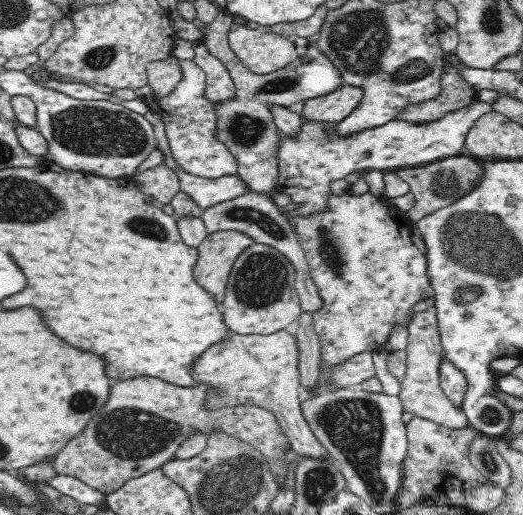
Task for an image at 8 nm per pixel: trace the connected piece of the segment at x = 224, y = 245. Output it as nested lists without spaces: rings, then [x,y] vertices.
[[[219,231],[208,234],[198,247],[199,254],[192,268],[195,283],[207,290],[219,306],[235,259],[251,244],[255,241],[243,233]]]

